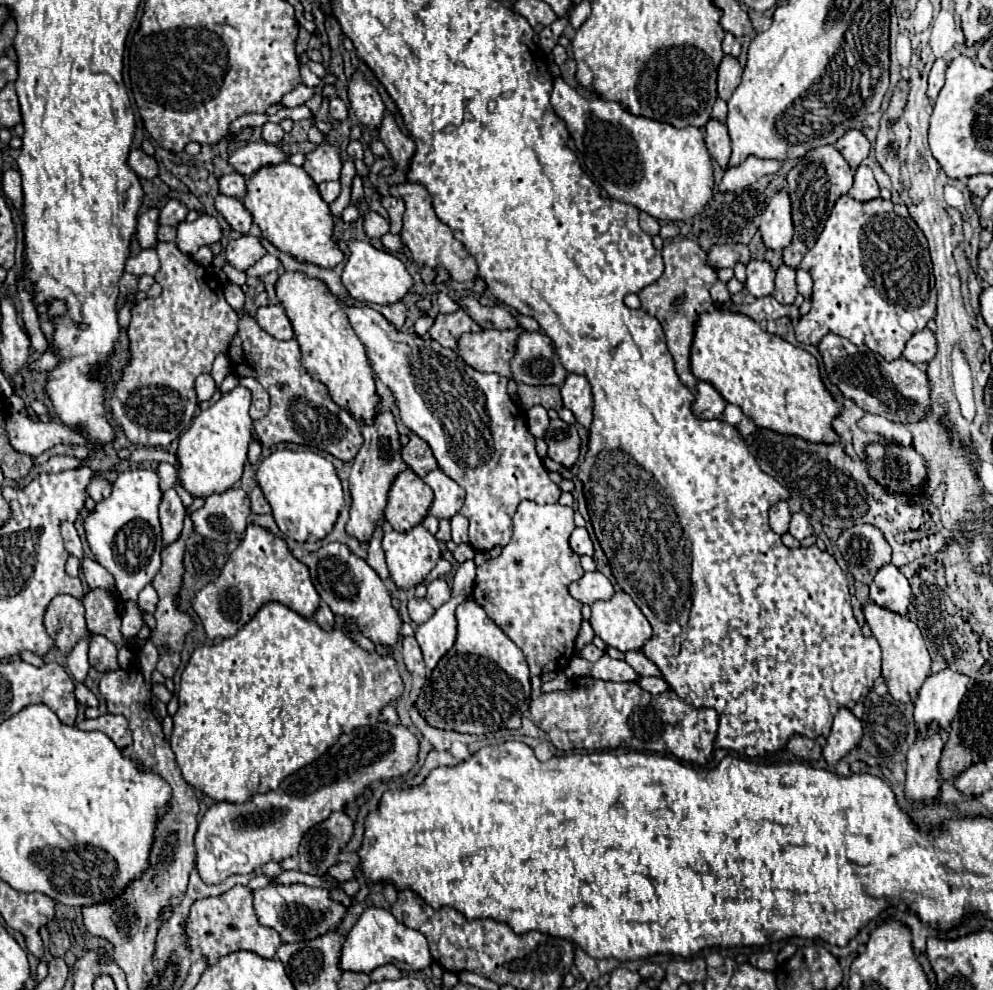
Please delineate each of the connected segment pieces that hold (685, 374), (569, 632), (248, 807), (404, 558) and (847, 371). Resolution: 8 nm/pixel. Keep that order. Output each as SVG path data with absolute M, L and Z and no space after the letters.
M678 238L678 240L664 244L664 248L662 248L662 258L666 264L664 274L660 276L660 280L656 280L654 284L648 284L644 290L638 292L642 308L648 314L656 316L658 322L662 324L664 334L666 334L668 352L672 354L674 364L676 364L676 372L678 372L680 380L692 392L696 392L696 384L698 384L698 380L690 372L690 344L692 344L694 322L696 322L698 314L716 310L716 304L712 302L708 290L718 280L718 274L716 274L716 270L712 270L712 266L708 266L708 260L704 258L704 254L706 252L700 248L700 244L694 240L688 240L688 238Z
M520 502L512 524L514 534L508 546L502 548L498 558L492 558L478 566L476 584L474 584L474 600L488 612L488 616L504 630L504 634L524 652L526 662L530 666L530 674L540 676L542 672L562 672L574 656L574 642L582 624L582 604L568 594L568 584L578 580L584 570L580 566L578 554L570 548L568 538L574 526L574 510L562 504L536 504L536 502Z
M378 722L376 726L364 726L356 728L344 736L316 762L300 768L298 772L284 778L278 786L278 790L270 790L264 794L252 794L252 798L240 806L230 802L214 802L204 818L198 824L196 830L196 868L200 872L200 878L206 884L220 884L232 874L252 874L266 862L282 862L286 858L292 858L298 854L298 846L302 836L316 824L324 822L332 810L346 810L350 802L354 802L358 796L364 794L364 790L376 782L376 780L390 780L396 776L408 774L416 760L418 760L420 740L406 728L406 726L394 726L386 722Z
M422 524L414 526L410 532L386 530L384 540L382 540L382 548L386 552L386 564L388 564L388 570L390 570L390 578L396 582L398 588L404 588L404 590L418 586L422 582L422 578L440 560L440 544L434 538L434 534L430 534Z
M828 334L816 344L822 360L824 360L824 370L844 398L854 400L858 408L862 408L868 414L878 414L884 416L892 422L920 422L928 416L930 412L930 386L928 386L928 376L924 370L920 370L916 364L898 358L892 362L886 362L880 354L874 354L866 346L858 348L850 344L846 338Z

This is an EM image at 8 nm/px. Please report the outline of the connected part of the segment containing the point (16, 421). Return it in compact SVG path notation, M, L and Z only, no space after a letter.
M12 412L6 422L10 444L24 454L38 456L56 444L82 444L86 442L80 434L68 430L56 420L32 422L24 412Z

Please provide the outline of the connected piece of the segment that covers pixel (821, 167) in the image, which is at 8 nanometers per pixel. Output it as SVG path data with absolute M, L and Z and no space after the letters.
M822 146L822 148L810 150L788 172L788 192L792 198L792 218L794 218L796 234L792 242L784 248L786 266L792 266L792 270L798 270L802 256L808 252L812 244L816 244L816 238L820 236L820 230L824 228L824 222L834 202L842 194L846 194L850 186L852 186L852 168L848 166L848 162L844 162L844 156L834 146Z

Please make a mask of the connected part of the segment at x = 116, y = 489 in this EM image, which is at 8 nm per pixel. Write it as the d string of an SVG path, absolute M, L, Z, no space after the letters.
M130 468L112 484L110 498L96 504L94 514L84 522L88 544L102 564L116 578L116 590L122 600L138 602L140 590L152 582L160 570L162 534L158 522L158 506L162 502L160 478L152 468Z

